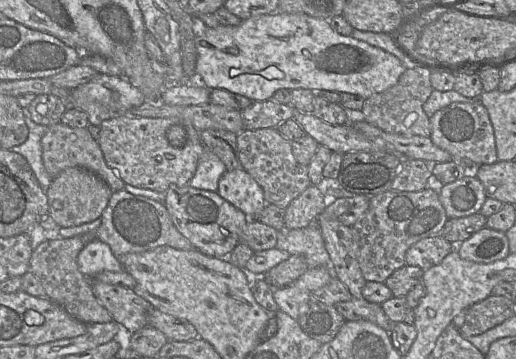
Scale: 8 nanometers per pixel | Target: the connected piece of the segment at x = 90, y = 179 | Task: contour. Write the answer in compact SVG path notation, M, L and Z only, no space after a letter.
M82 167L62 170L46 190L48 213L60 228L79 226L99 219L113 193L107 183L93 172Z

